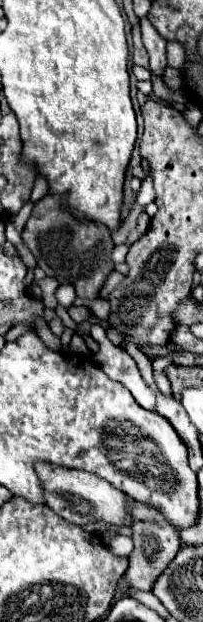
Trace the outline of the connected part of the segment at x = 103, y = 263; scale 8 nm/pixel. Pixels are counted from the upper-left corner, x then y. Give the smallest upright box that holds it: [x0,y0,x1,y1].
[21,194,113,300]

